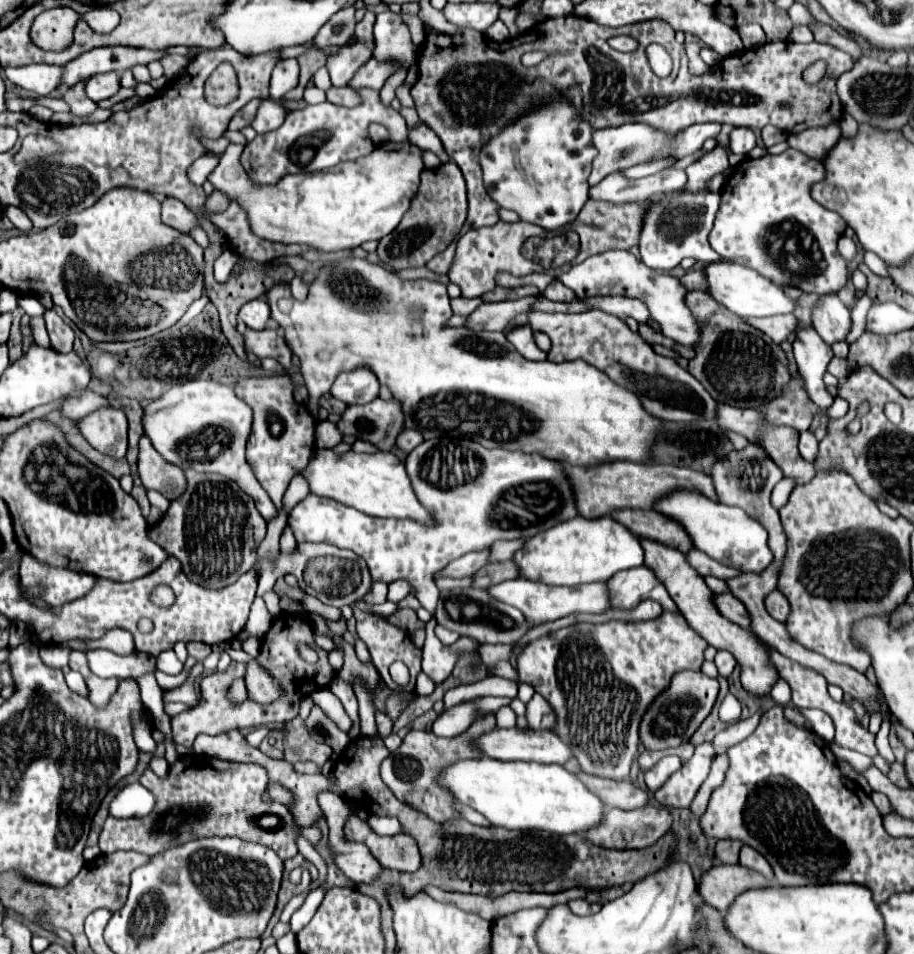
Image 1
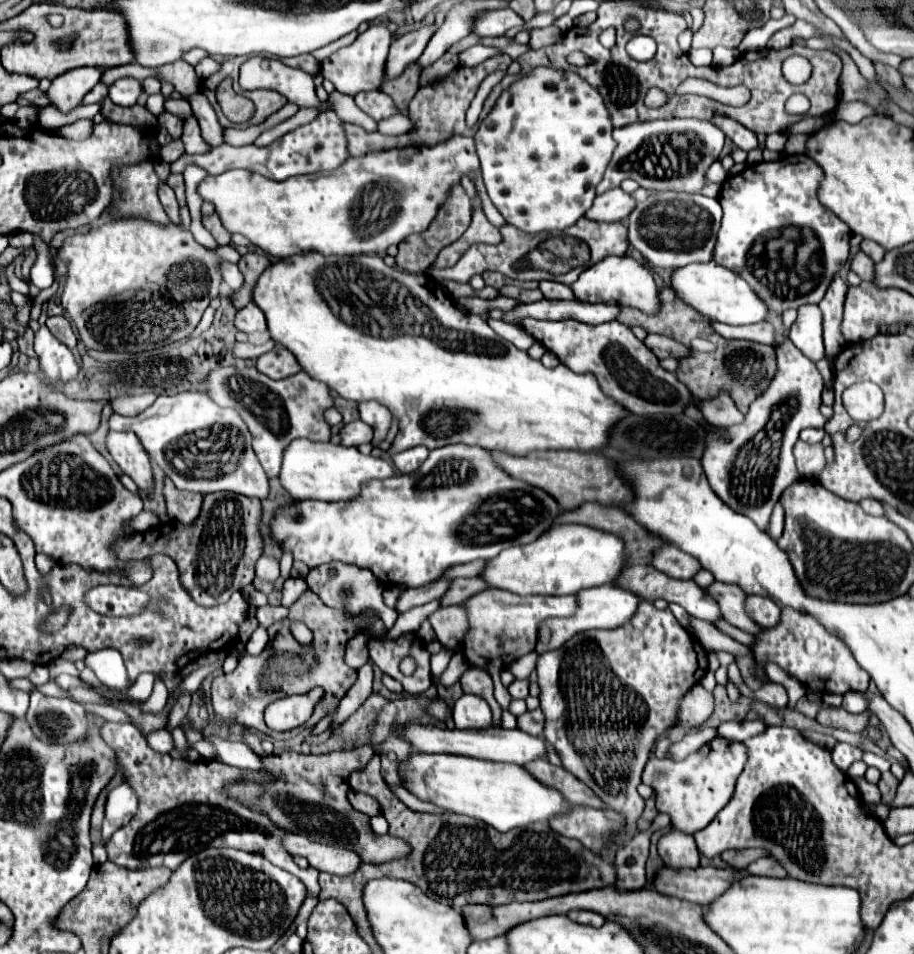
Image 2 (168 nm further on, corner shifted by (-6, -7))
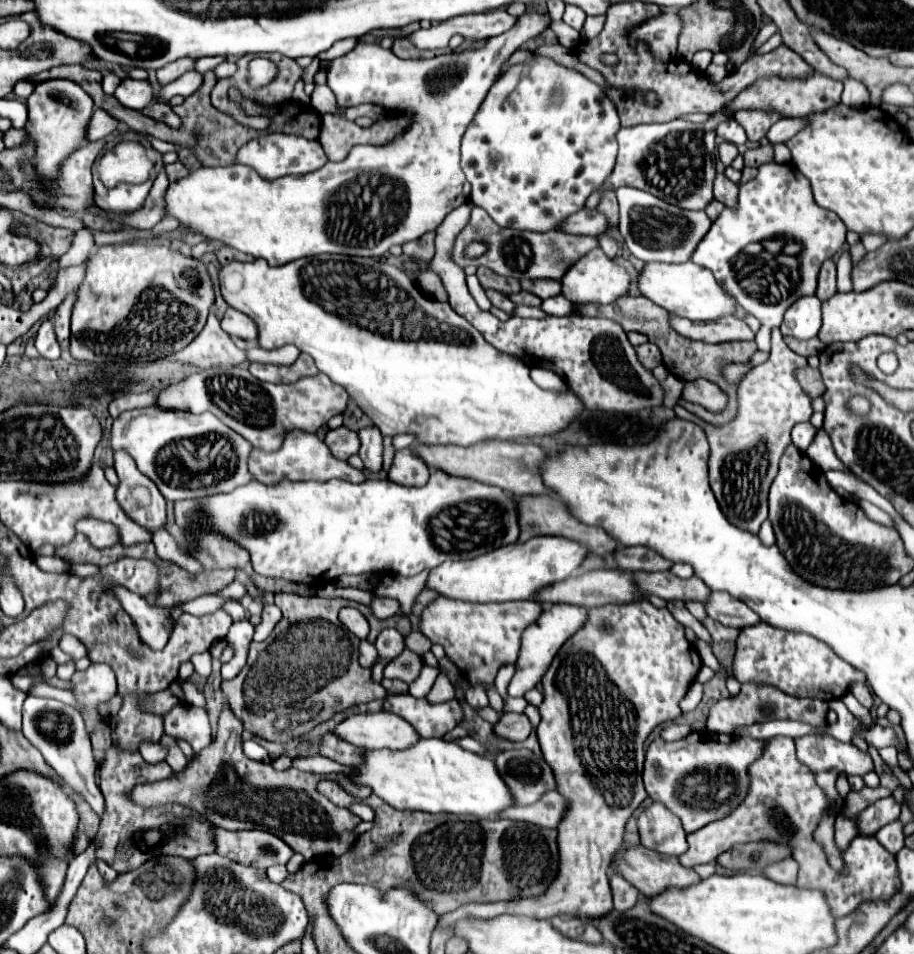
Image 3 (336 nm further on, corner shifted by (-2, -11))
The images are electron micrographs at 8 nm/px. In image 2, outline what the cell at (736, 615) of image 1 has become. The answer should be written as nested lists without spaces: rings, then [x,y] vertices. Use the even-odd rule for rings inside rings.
[[[630,565],[624,571],[620,571],[620,575],[614,579],[614,583],[620,583],[620,587],[628,587],[628,591],[636,591],[636,595],[640,599],[646,601],[656,601],[656,599],[666,599],[668,603],[678,603],[680,607],[684,607],[692,617],[696,619],[704,619],[704,621],[716,621],[722,619],[720,609],[716,607],[716,601],[710,599],[694,581],[684,581],[684,579],[672,579],[660,571],[656,571],[650,565]]]

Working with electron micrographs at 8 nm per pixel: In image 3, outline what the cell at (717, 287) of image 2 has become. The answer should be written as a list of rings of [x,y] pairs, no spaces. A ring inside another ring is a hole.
[[[692,261],[680,263],[680,265],[646,263],[644,271],[640,273],[638,285],[644,297],[664,307],[670,315],[686,317],[692,321],[716,321],[722,317],[730,317],[736,313],[736,307],[738,307],[736,299],[714,279],[712,271]]]

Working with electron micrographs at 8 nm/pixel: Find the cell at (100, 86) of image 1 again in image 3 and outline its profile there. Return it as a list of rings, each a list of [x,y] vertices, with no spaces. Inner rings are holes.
[[[126,77],[126,79],[118,85],[114,97],[116,97],[124,107],[128,107],[128,109],[138,109],[138,111],[140,111],[140,109],[148,107],[148,105],[154,101],[154,91],[152,91],[152,87],[150,87],[148,81],[136,81],[136,79]]]

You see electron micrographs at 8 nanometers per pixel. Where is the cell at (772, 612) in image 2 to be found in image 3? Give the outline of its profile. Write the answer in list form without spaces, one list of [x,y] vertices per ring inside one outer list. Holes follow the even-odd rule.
[[[722,591],[712,593],[712,603],[708,603],[706,611],[708,611],[708,617],[734,629],[744,629],[760,623],[760,617],[744,601]]]

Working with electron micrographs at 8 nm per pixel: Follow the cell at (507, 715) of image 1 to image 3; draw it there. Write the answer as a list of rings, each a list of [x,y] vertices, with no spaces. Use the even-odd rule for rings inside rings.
[[[438,597],[422,613],[422,633],[440,643],[446,655],[458,665],[460,673],[472,685],[494,685],[496,671],[502,665],[516,663],[520,653],[520,637],[524,629],[542,615],[538,601],[506,601],[506,603],[470,603],[450,597]]]

